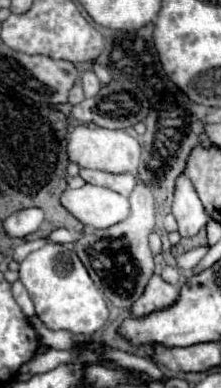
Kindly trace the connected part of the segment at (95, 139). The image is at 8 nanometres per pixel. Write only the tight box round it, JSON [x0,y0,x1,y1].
[68,125,140,175]

